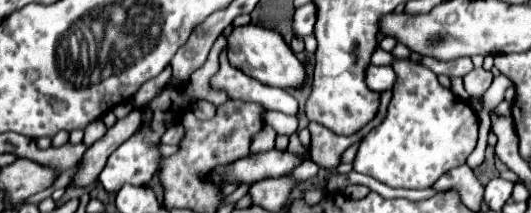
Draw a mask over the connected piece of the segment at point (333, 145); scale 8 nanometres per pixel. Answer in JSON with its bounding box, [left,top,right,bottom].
[308,123,366,169]

